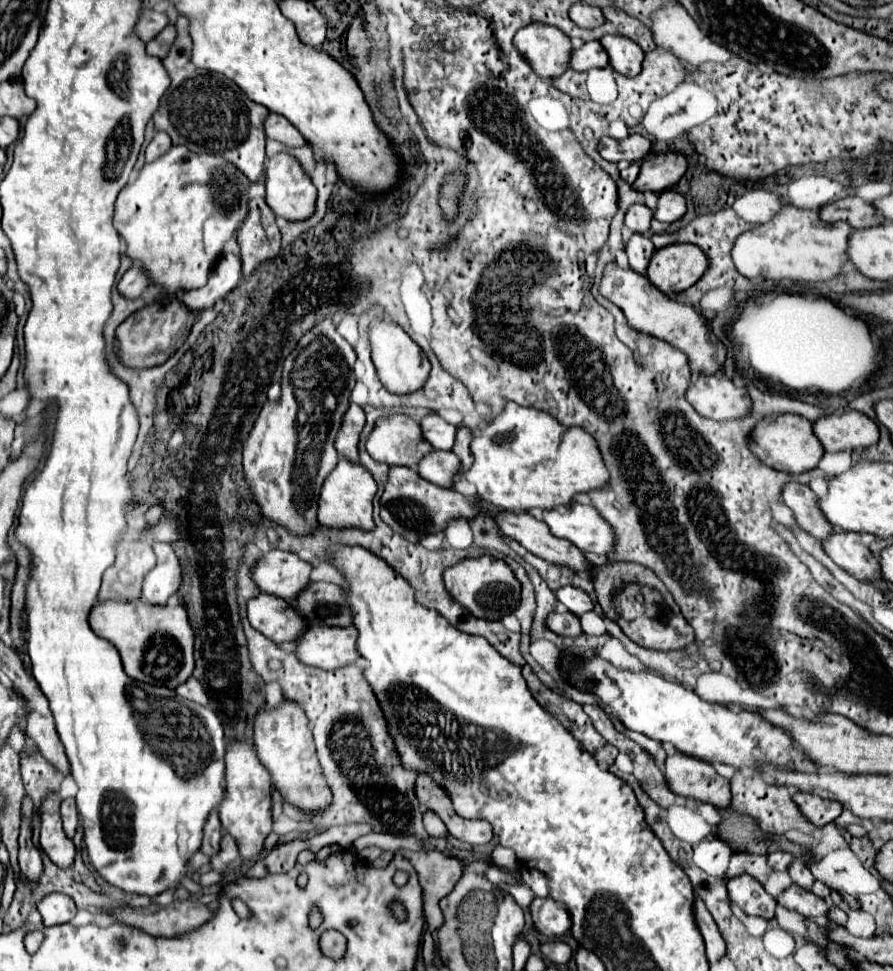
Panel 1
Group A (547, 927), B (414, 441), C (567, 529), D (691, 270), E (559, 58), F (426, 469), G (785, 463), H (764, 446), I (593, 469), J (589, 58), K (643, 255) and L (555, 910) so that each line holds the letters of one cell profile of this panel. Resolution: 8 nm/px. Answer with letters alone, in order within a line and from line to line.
A L
B
C
D
E
F
G H
I
J
K

